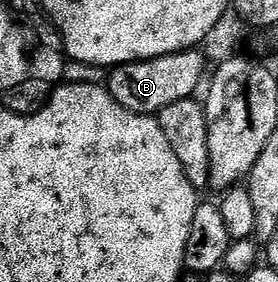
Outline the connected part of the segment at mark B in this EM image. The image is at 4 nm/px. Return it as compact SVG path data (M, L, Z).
M189 50L133 64L118 64L111 69L106 87L117 102L126 106L126 110L143 116L156 116L163 108L170 106L170 102L193 99L197 95L196 87L200 83L203 85L205 80L203 54L200 50Z

